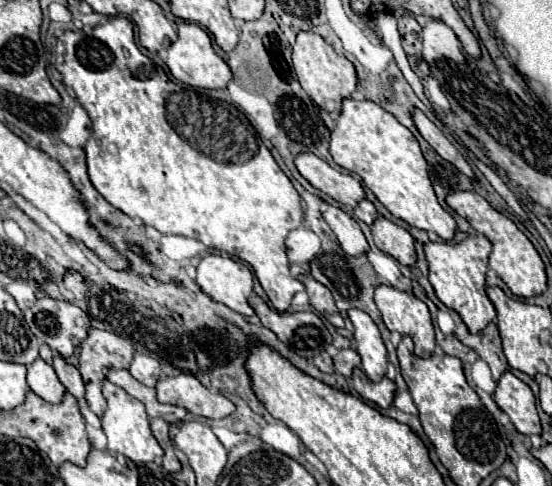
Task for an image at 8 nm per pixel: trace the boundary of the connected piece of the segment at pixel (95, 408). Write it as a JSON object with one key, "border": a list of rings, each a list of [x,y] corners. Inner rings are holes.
{"border":[[[89,329],[87,339],[81,343],[79,373],[87,387],[87,403],[95,415],[103,415],[107,401],[101,395],[101,385],[109,369],[129,369],[133,359],[133,347],[119,335]]]}

